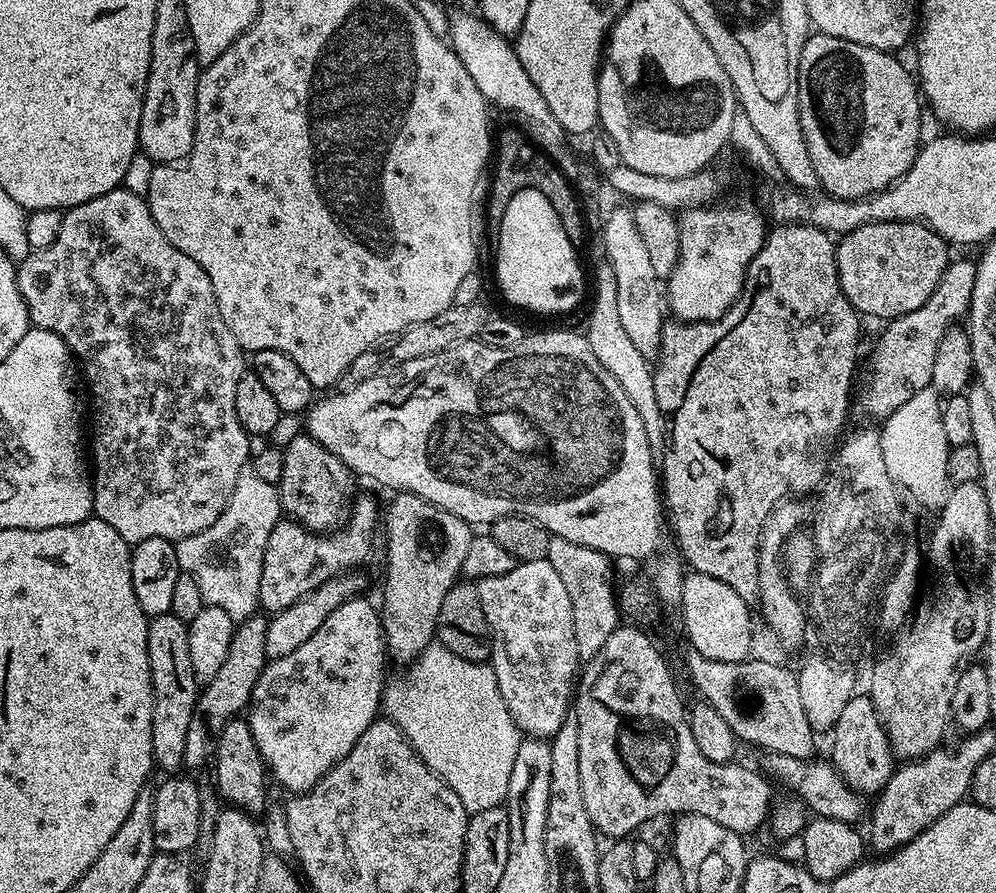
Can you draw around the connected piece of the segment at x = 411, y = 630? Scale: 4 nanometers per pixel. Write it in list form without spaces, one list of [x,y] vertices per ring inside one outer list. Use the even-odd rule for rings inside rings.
[[[402,490],[393,496],[382,516],[383,523],[388,523],[382,528],[382,532],[388,535],[388,569],[384,572],[384,608],[382,604],[380,623],[387,655],[404,666],[417,659],[427,644],[433,643],[442,598],[446,598],[461,577],[462,562],[466,562],[466,550],[470,550],[474,528],[462,518],[450,514],[450,510],[442,510],[412,492]]]

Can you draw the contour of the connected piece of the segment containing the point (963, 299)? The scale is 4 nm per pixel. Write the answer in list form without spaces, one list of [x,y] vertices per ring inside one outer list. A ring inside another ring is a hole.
[[[971,259],[952,260],[934,294],[930,294],[930,298],[926,298],[918,310],[910,310],[910,314],[902,314],[883,325],[884,333],[877,338],[872,357],[868,360],[869,372],[865,374],[864,381],[862,376],[858,384],[860,408],[866,415],[876,419],[873,421],[884,421],[894,414],[894,410],[898,410],[898,406],[914,398],[918,390],[931,385],[938,342],[942,342],[949,328],[959,325],[967,317],[975,273],[976,266]]]

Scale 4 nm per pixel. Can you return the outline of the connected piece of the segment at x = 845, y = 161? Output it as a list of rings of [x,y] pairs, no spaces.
[[[819,34],[809,35],[802,46],[802,58],[798,62],[798,110],[802,134],[806,138],[806,150],[810,150],[810,162],[814,162],[814,170],[820,179],[820,188],[827,195],[838,200],[860,200],[883,188],[891,188],[906,170],[910,170],[920,151],[922,96],[913,73],[908,73],[896,59],[891,52],[879,52],[870,46],[858,46],[858,42]]]

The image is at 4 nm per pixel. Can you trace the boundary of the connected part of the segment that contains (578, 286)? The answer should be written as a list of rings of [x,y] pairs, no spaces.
[[[533,188],[526,190],[518,190],[518,194],[514,194],[514,198],[510,198],[510,202],[506,206],[506,214],[502,214],[502,222],[500,230],[495,237],[496,240],[496,280],[500,283],[500,288],[504,291],[504,296],[512,304],[517,304],[520,308],[525,308],[528,312],[568,312],[571,308],[576,308],[580,304],[580,299],[584,296],[584,272],[580,269],[580,260],[576,257],[577,245],[568,237],[566,230],[562,226],[562,222],[558,218],[558,214],[554,210],[554,206],[550,206],[550,198],[546,198],[546,194],[542,194]]]

